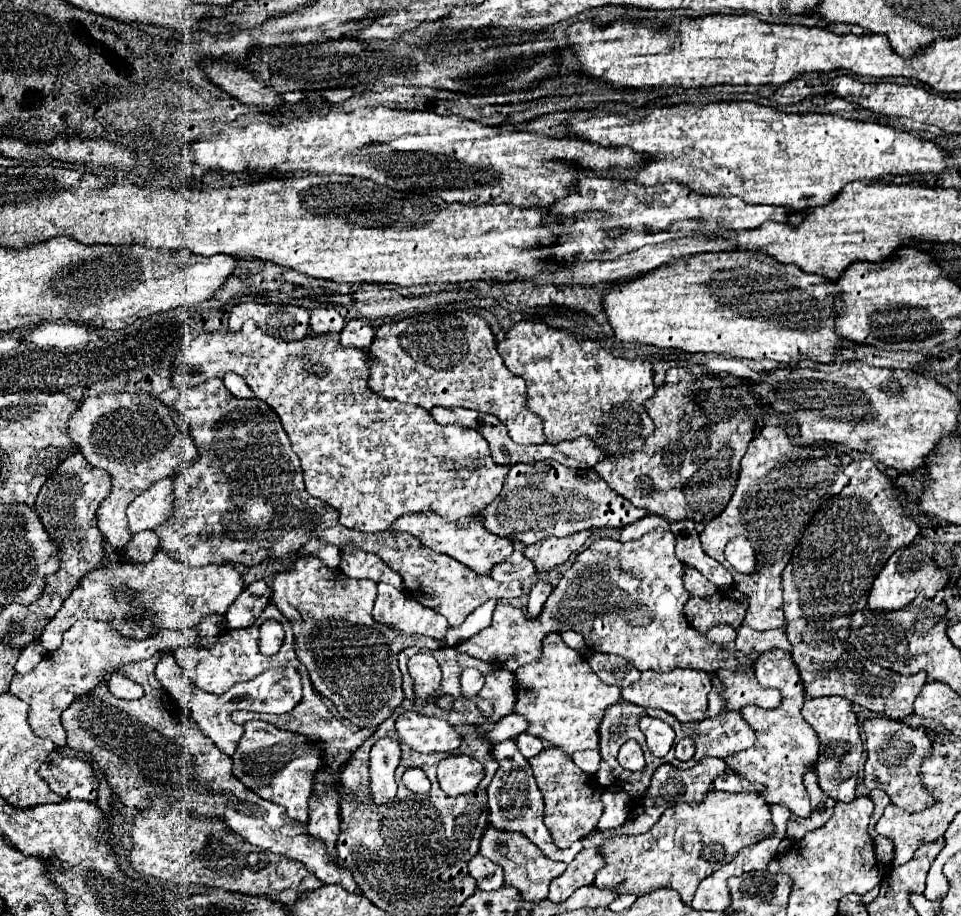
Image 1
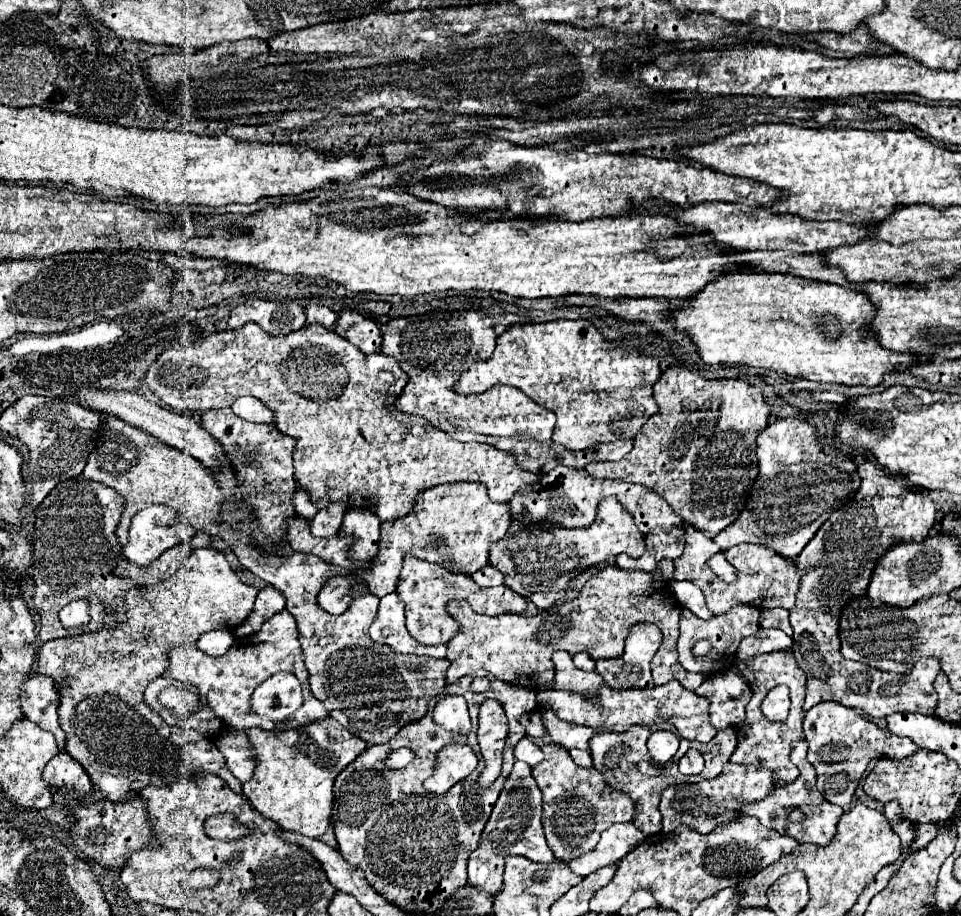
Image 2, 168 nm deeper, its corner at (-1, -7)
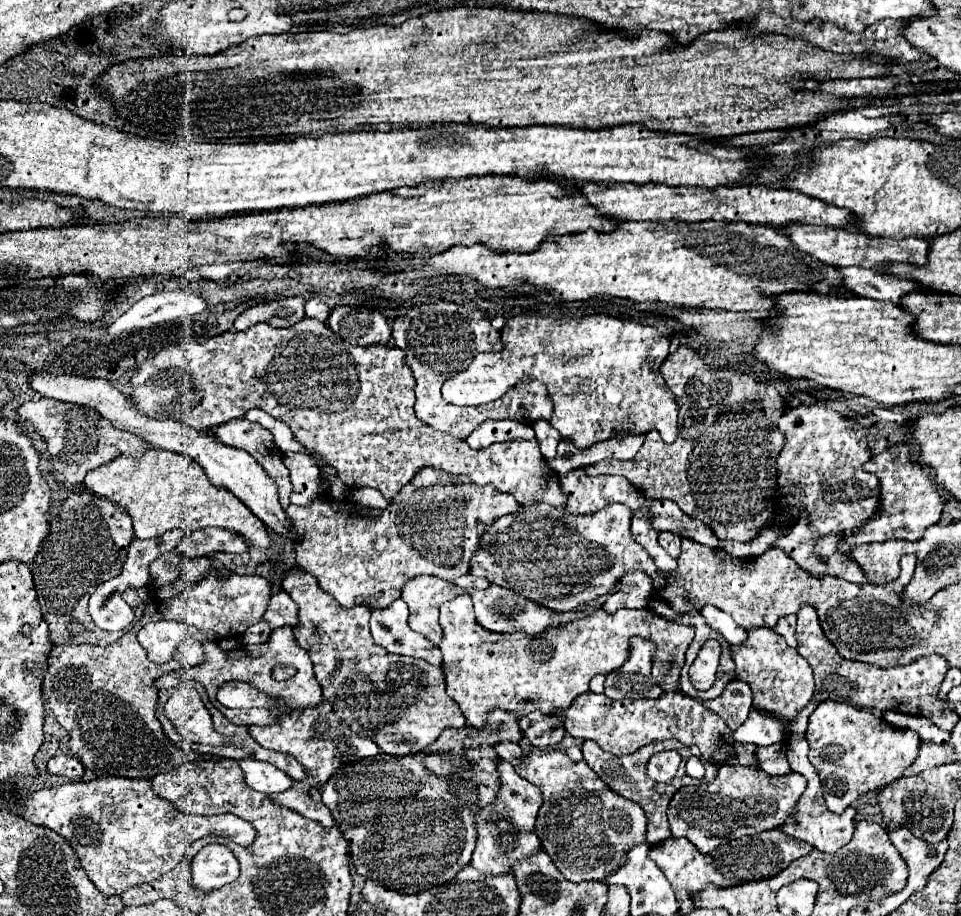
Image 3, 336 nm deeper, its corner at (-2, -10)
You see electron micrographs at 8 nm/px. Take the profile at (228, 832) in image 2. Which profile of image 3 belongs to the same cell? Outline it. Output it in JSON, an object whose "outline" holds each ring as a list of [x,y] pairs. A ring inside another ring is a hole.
{"outline":[[[122,776],[36,790],[28,798],[16,800],[16,804],[18,816],[36,826],[46,826],[68,840],[80,858],[80,866],[104,896],[122,894],[126,888],[148,884],[168,874],[184,858],[190,844],[208,834],[224,836],[240,846],[248,846],[256,838],[256,830],[234,814],[182,814],[154,792],[150,780],[128,780]]]}

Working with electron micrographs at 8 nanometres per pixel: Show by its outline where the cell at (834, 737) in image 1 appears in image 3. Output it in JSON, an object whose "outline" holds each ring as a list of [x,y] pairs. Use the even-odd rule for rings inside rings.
{"outline":[[[822,702],[816,706],[808,720],[806,740],[810,744],[808,760],[822,780],[824,800],[832,812],[844,812],[862,794],[898,780],[920,750],[916,732],[892,728],[892,724],[884,724],[874,712],[842,702]]]}

